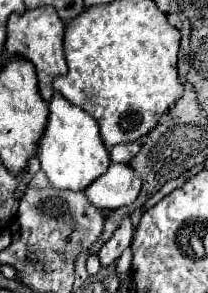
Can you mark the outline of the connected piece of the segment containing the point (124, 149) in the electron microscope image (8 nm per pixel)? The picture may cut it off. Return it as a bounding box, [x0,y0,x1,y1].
[111,142,141,162]

